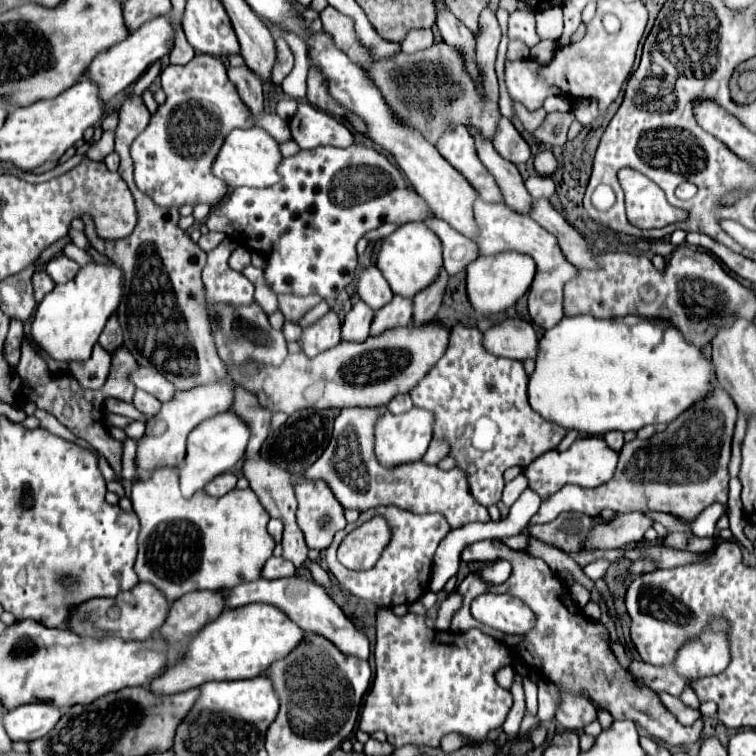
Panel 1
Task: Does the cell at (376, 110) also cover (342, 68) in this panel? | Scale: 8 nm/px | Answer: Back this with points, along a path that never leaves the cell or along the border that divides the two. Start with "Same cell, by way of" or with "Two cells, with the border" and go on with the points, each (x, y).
Same cell, by way of (353, 82)

